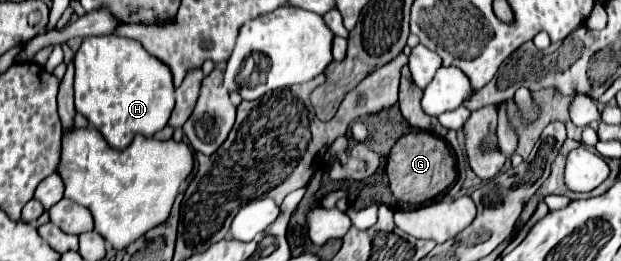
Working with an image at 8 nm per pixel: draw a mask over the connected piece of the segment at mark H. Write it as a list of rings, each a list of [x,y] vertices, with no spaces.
[[[108,34],[82,40],[74,56],[74,102],[90,126],[98,128],[106,142],[124,150],[136,134],[154,136],[160,132],[174,110],[174,84],[170,68],[132,38]]]

